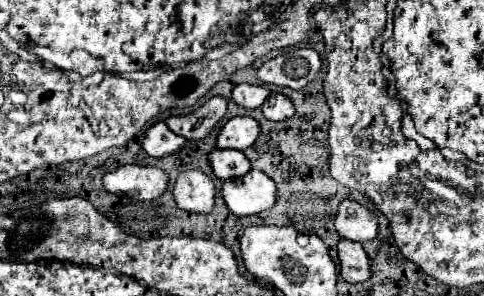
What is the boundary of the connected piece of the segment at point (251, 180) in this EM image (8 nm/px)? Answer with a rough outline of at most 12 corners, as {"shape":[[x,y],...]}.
{"shape":[[259,169],[223,181],[225,205],[255,215],[275,203],[275,183]]}

